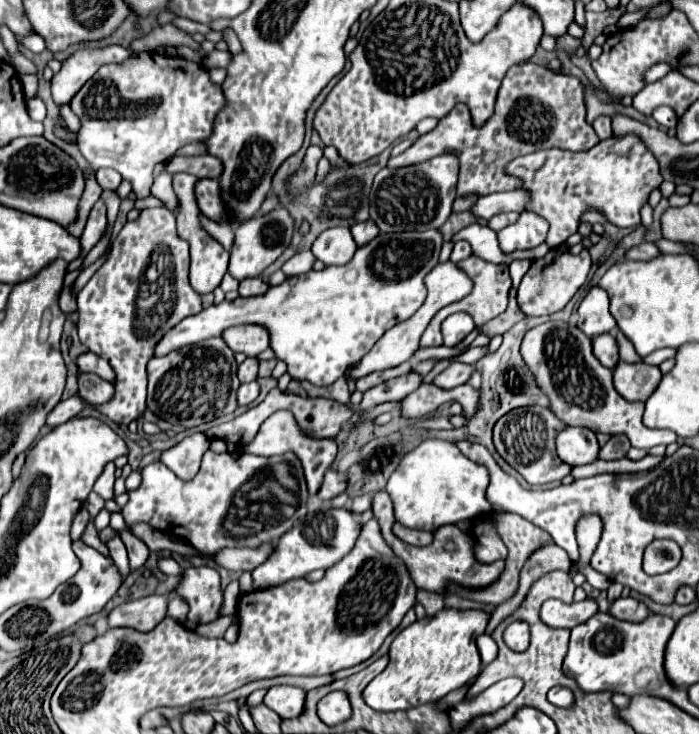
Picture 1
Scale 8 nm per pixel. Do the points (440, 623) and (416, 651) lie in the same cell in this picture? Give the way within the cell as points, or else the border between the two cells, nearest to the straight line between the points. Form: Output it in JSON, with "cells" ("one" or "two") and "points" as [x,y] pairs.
{"cells":"one","points":[[424,638]]}

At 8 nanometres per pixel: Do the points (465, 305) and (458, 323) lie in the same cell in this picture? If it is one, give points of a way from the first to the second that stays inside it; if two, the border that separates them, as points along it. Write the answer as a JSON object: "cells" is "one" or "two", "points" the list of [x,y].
{"cells":"two","points":[[444,345],[444,338],[442,335],[441,328],[442,323],[449,316],[459,312],[470,314],[471,318],[474,320],[474,323],[477,326]]}

